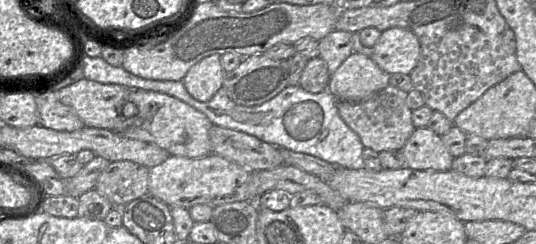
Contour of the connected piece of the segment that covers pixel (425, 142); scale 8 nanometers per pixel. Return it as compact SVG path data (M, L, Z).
M428 127L416 128L406 144L400 149L405 157L406 167L415 170L449 171L454 157L449 153L439 135Z

